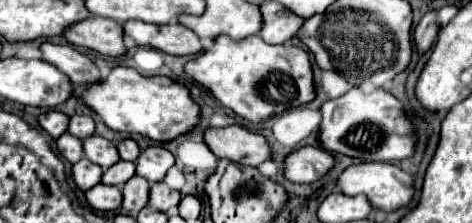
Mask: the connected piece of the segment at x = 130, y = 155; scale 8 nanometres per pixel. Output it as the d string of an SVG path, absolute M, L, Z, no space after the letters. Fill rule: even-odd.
M132 139L120 141L120 143L116 145L116 149L118 149L118 153L120 153L120 159L124 159L124 161L136 161L136 157L138 157L138 153L140 153L136 141L132 141Z

